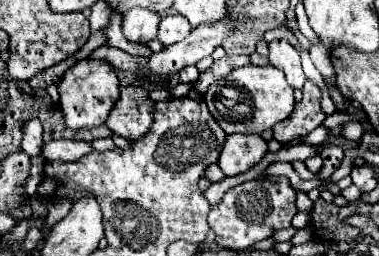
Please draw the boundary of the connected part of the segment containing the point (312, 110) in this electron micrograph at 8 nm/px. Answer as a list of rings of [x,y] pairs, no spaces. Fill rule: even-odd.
[[[310,81],[304,83],[302,87],[302,101],[294,105],[294,111],[288,115],[286,121],[280,121],[274,125],[274,139],[278,143],[290,143],[294,137],[304,137],[316,127],[322,125],[326,115],[320,109],[320,91],[316,85]]]

